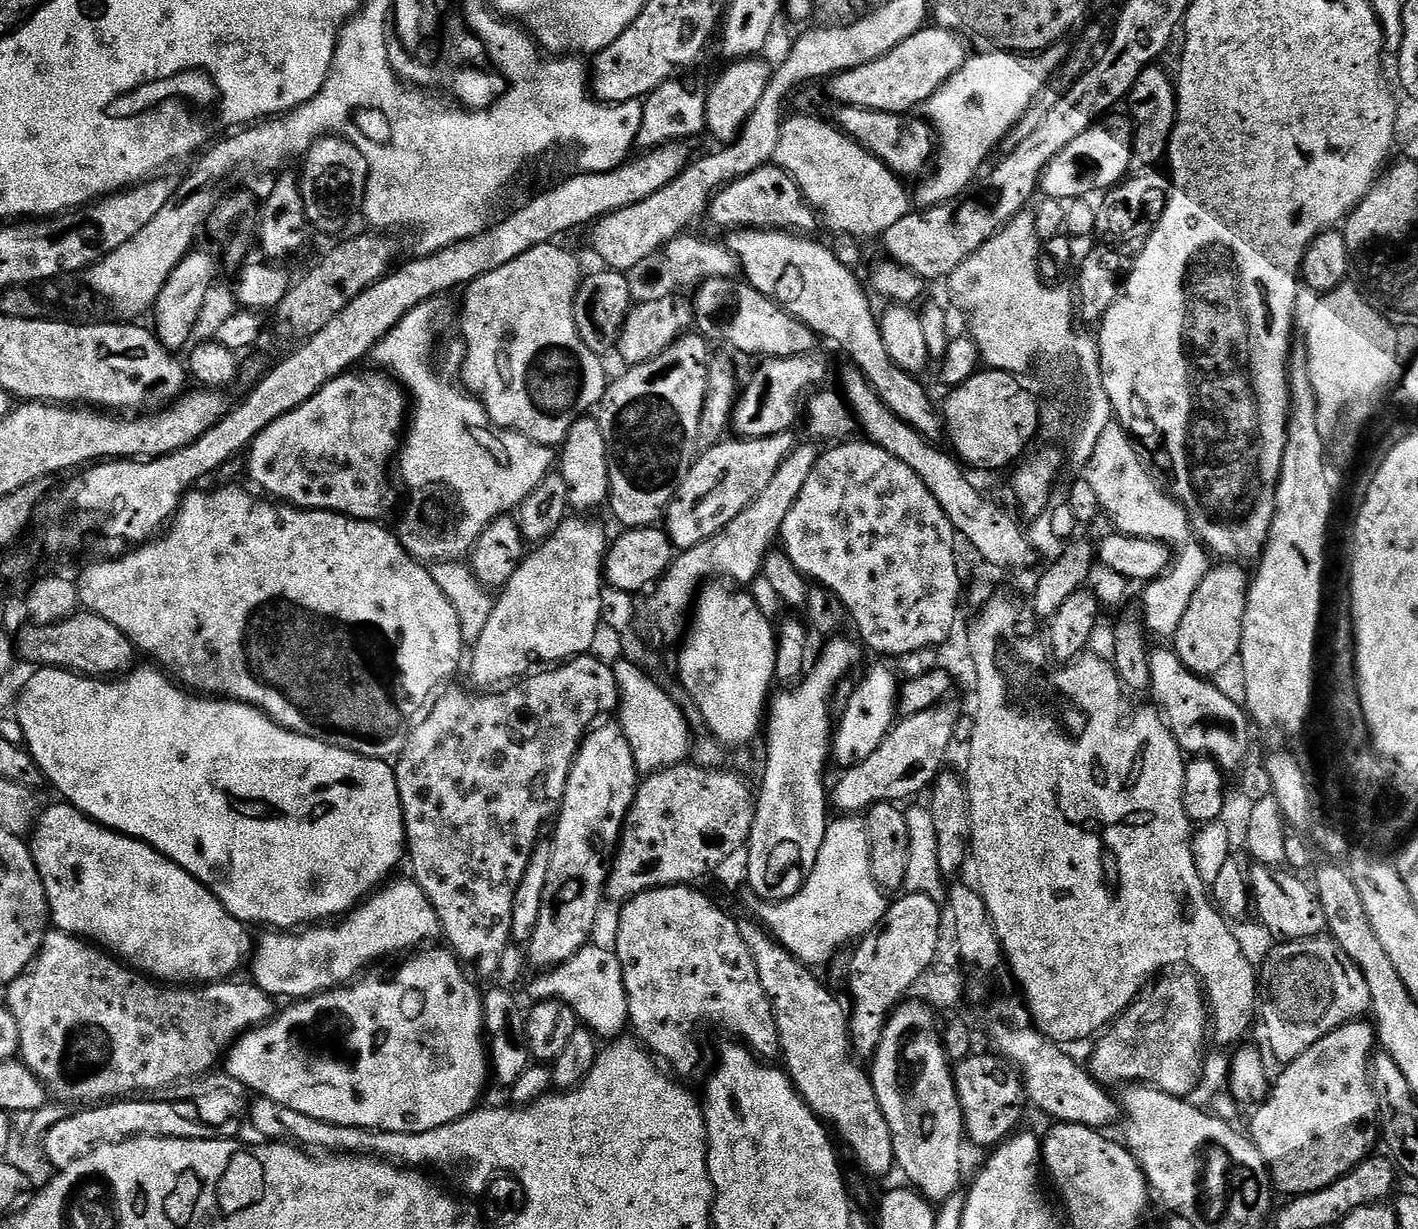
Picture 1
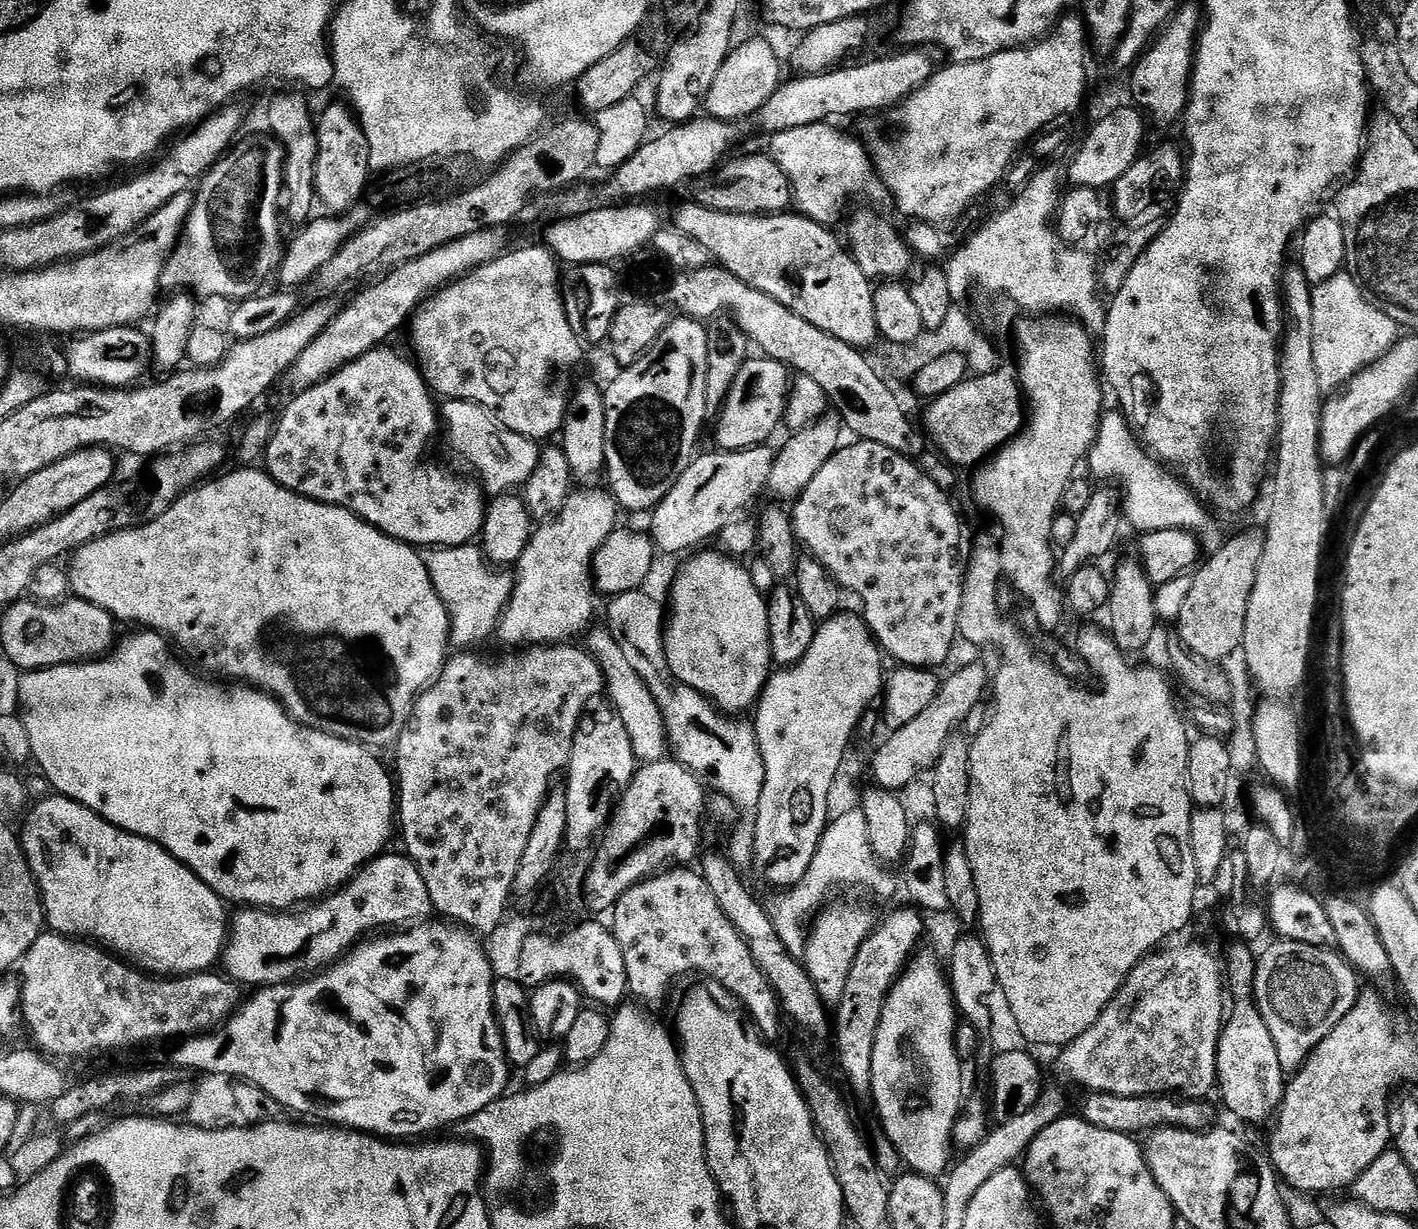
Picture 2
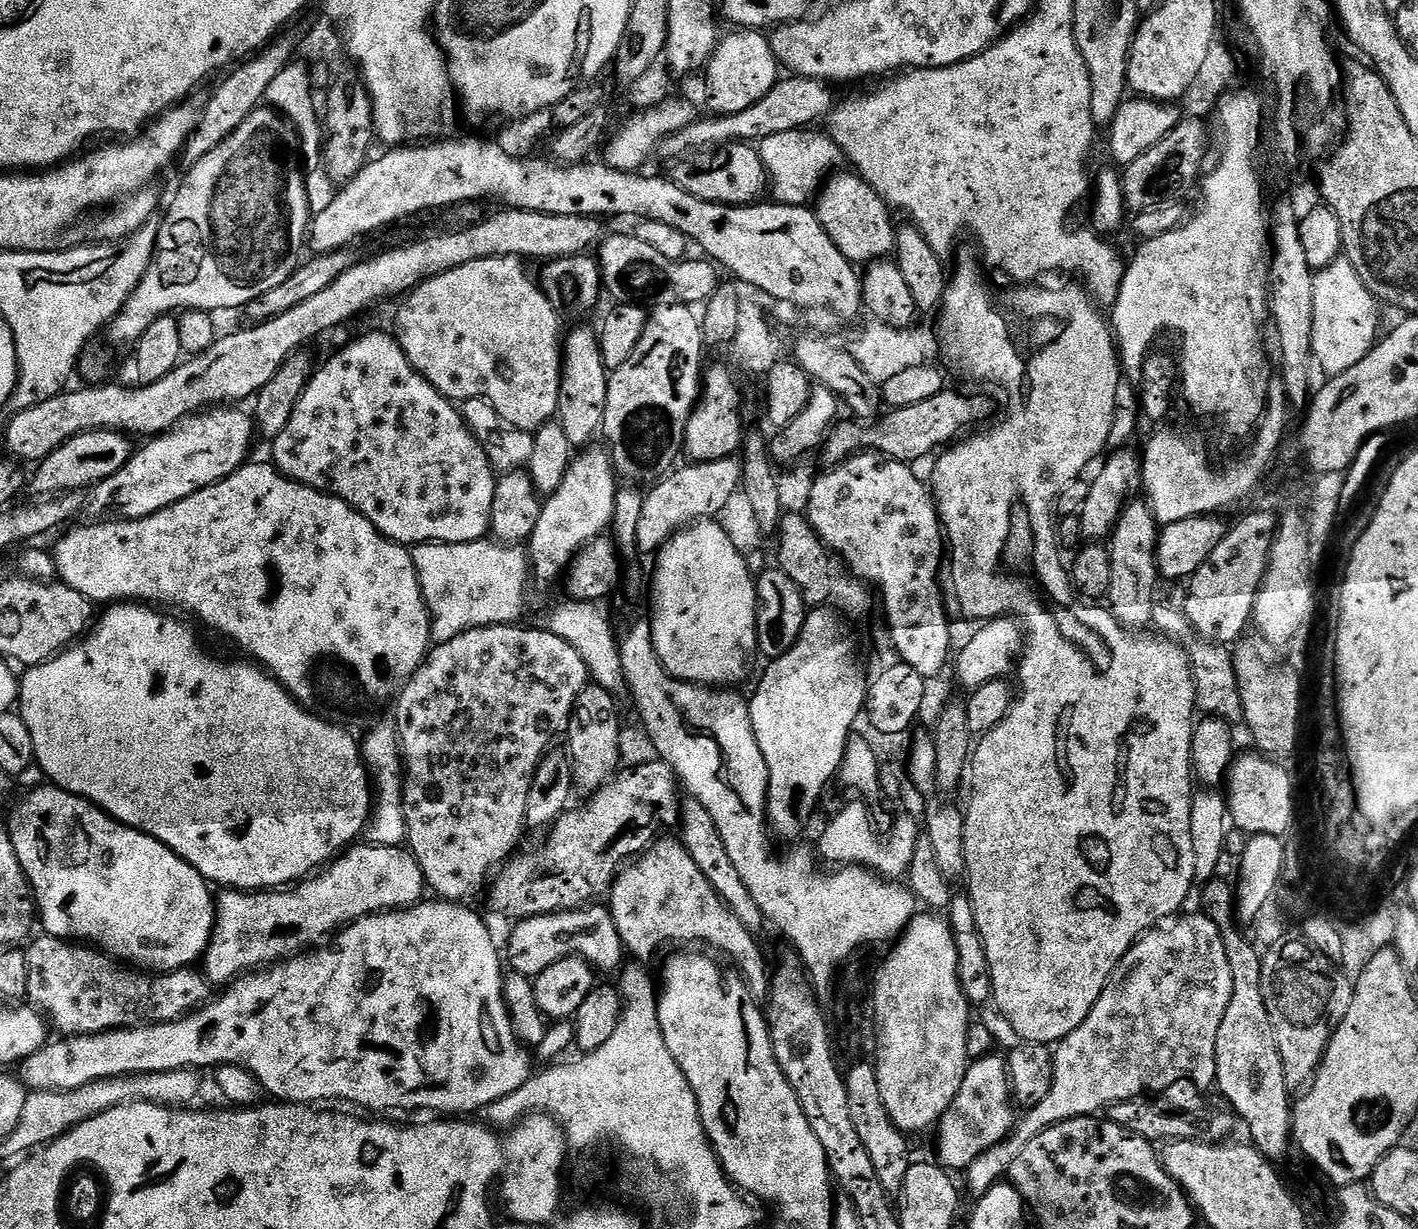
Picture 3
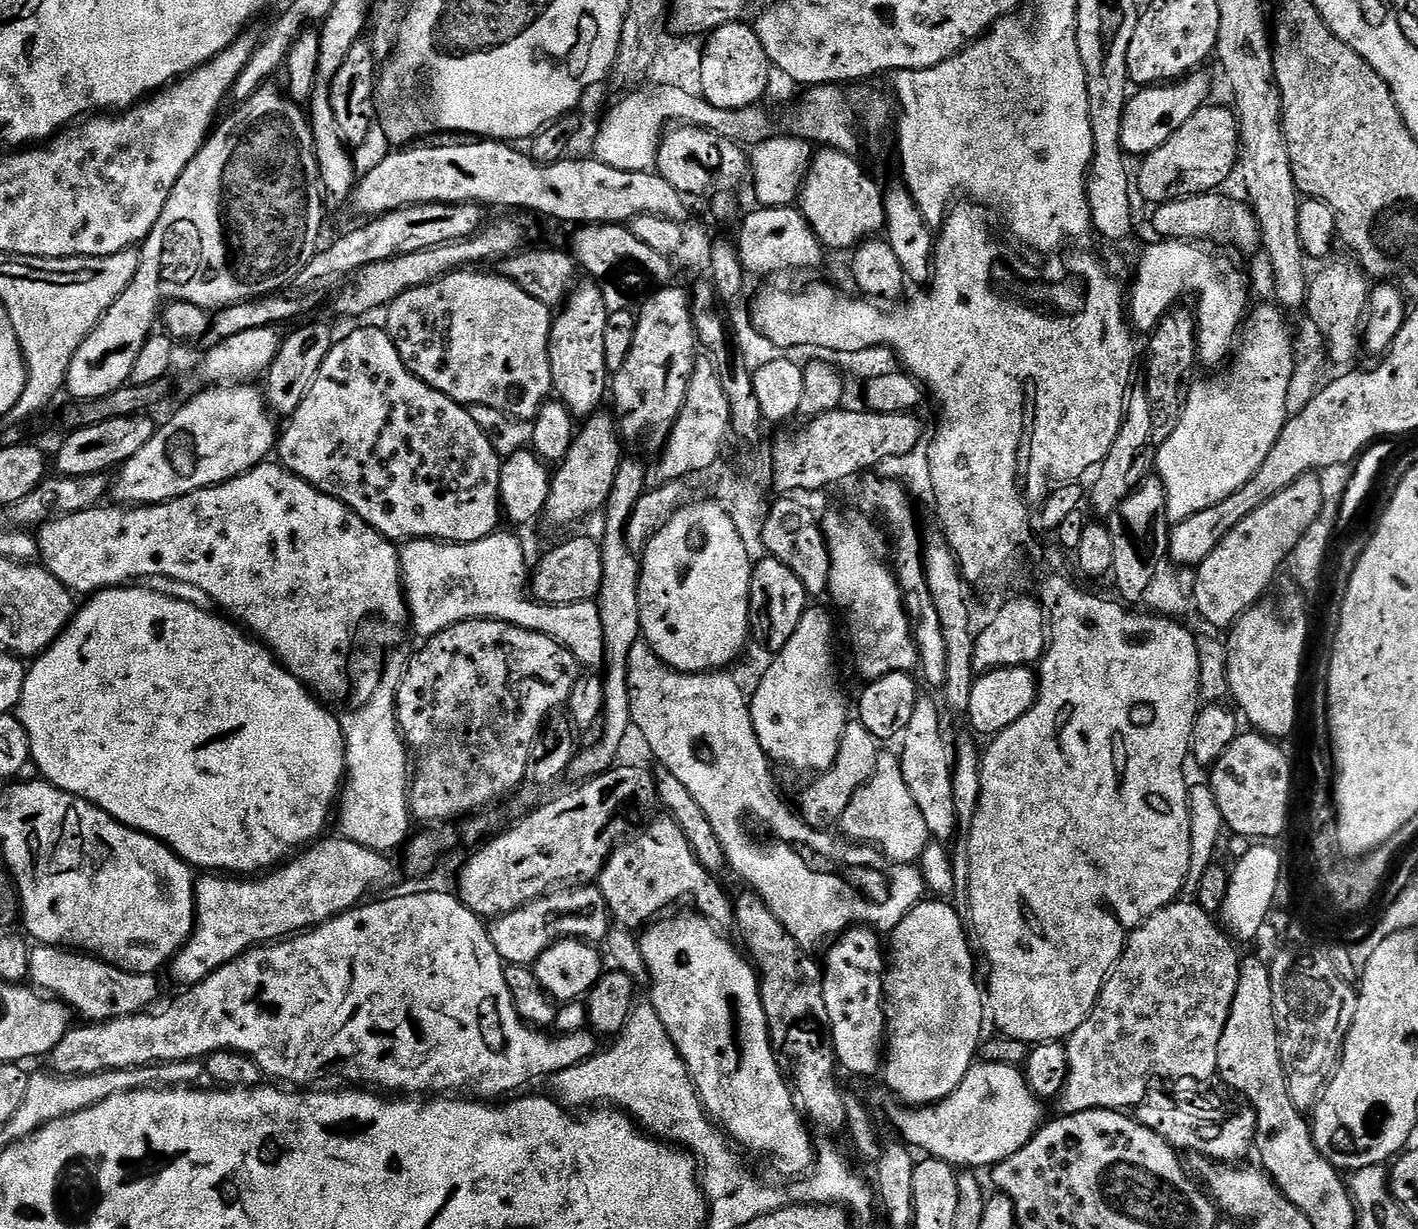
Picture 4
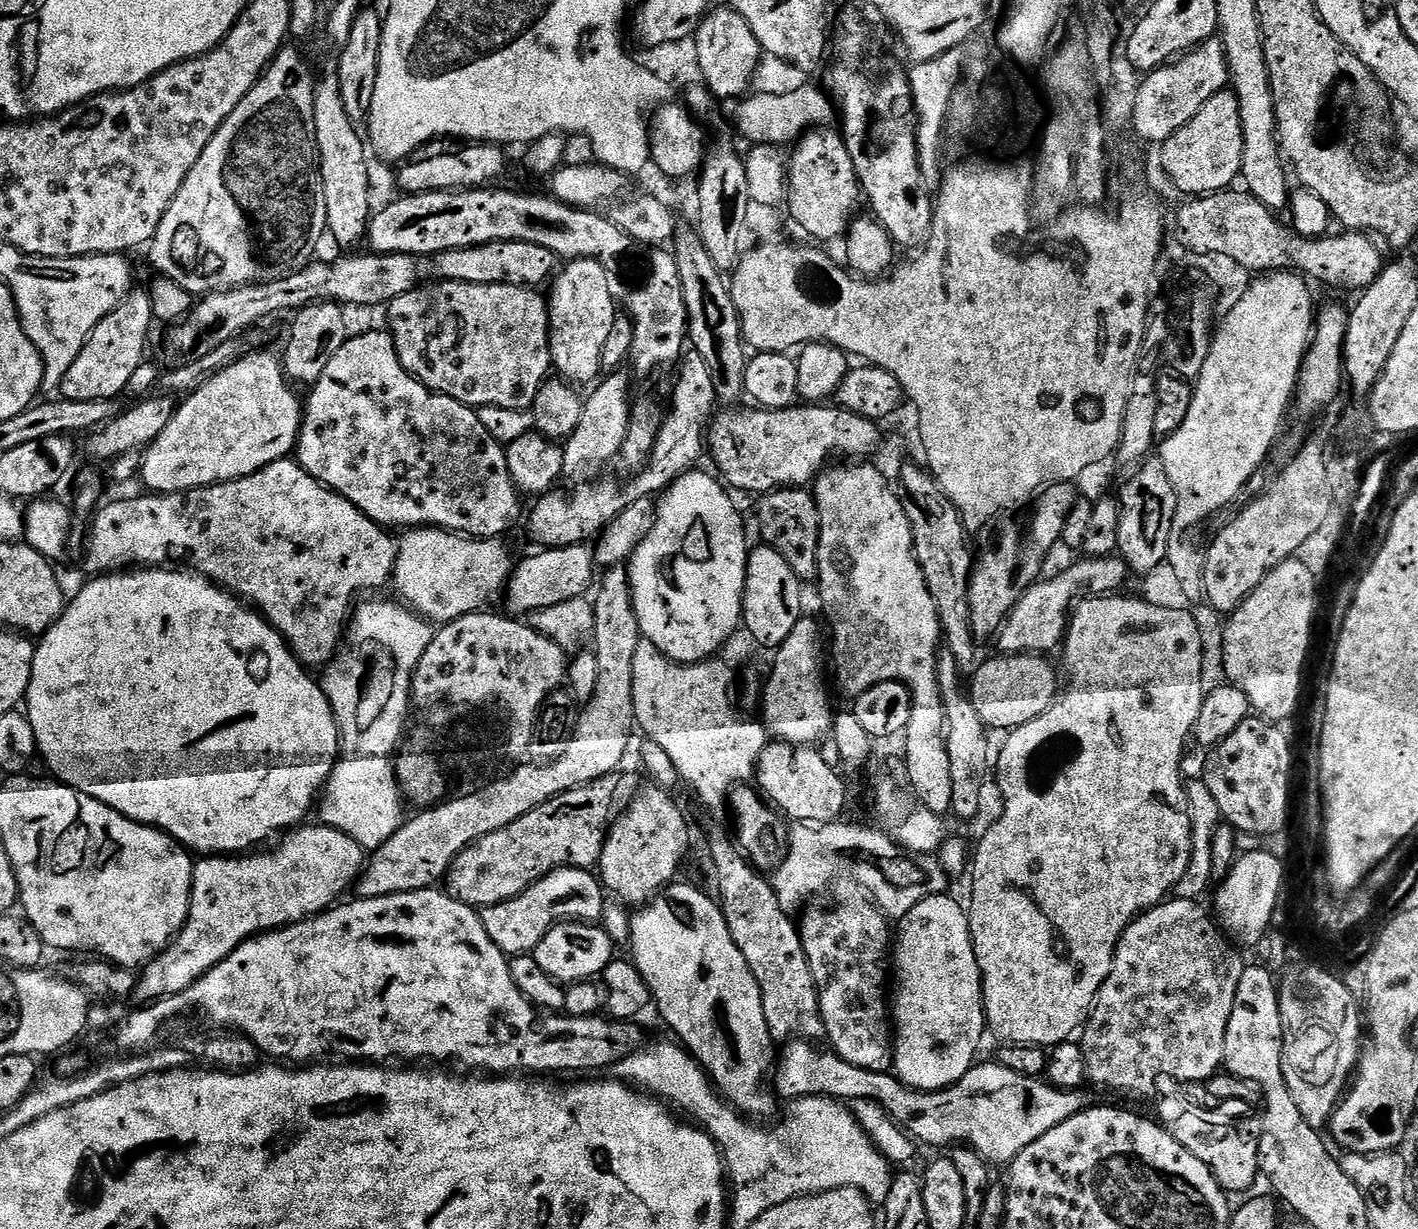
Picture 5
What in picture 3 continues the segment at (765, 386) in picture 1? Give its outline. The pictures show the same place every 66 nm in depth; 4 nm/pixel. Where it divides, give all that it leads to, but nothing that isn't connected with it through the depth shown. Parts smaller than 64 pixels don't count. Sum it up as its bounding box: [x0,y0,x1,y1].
[683,364,746,464]

